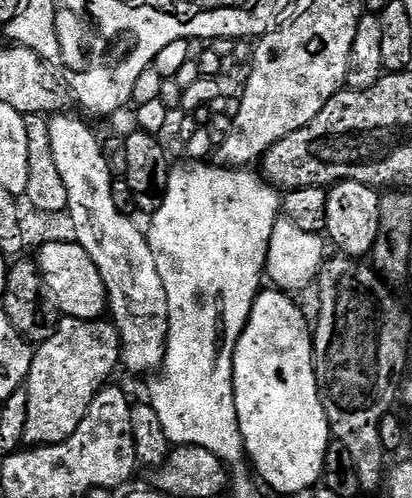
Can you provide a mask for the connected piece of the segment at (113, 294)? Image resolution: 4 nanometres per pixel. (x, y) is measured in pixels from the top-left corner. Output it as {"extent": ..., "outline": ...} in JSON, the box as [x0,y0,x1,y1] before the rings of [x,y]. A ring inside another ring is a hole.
{"extent":[49,114,166,374],"outline":[[[54,114],[49,117],[50,141],[52,142],[52,158],[56,158],[56,170],[60,170],[60,178],[64,178],[64,186],[68,190],[68,206],[66,212],[70,216],[70,224],[74,227],[73,239],[84,250],[88,250],[88,258],[92,258],[96,270],[106,291],[106,307],[109,319],[118,330],[122,340],[120,364],[130,372],[150,372],[154,374],[162,367],[162,359],[166,357],[166,295],[160,282],[159,271],[156,270],[156,258],[152,258],[150,243],[146,241],[146,232],[138,229],[129,219],[127,213],[121,212],[112,202],[112,186],[115,177],[110,175],[108,162],[104,162],[102,140],[84,121],[83,117]]]}

